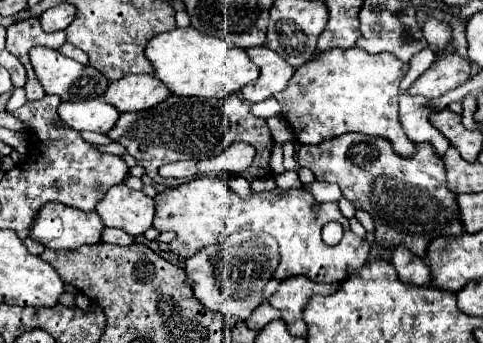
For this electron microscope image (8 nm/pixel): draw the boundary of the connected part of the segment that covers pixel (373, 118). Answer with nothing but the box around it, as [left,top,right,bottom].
[275,46,415,156]

